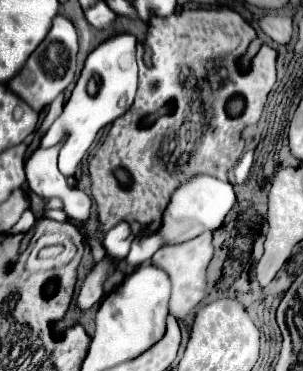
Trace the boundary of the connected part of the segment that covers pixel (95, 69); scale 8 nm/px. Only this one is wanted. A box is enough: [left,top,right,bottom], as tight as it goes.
[42,35,138,176]

